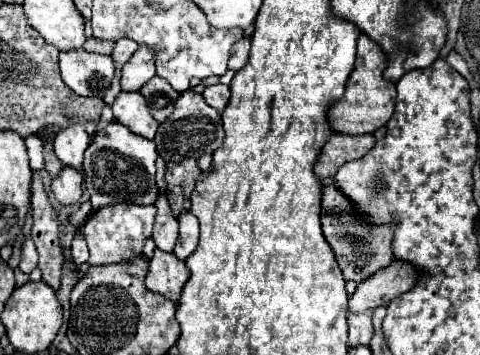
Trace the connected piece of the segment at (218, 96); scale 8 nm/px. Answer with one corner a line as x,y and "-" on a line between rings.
216,83
216,85
206,87
202,95
210,107
214,107
216,111
224,111
224,107
228,105
228,99
230,99
230,87

